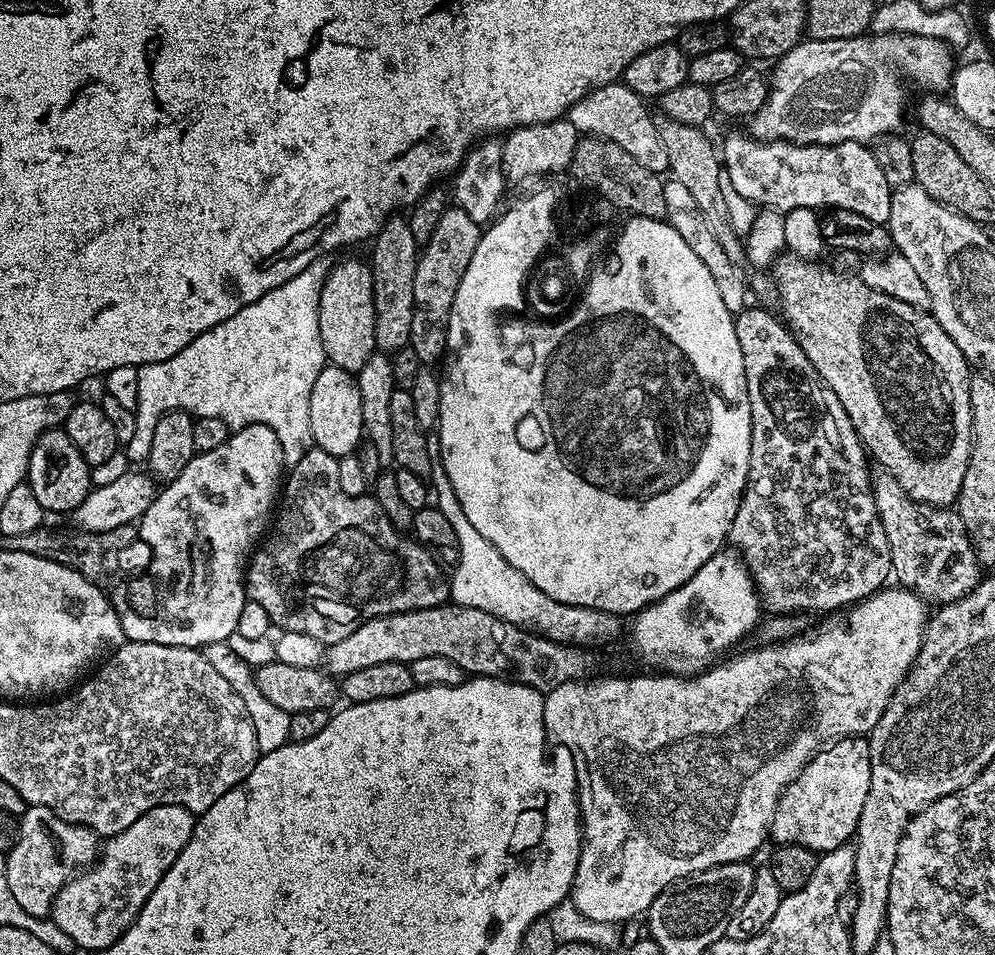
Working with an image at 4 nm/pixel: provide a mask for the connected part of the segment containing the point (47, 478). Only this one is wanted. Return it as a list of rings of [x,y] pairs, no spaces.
[[[59,427],[48,429],[40,435],[38,442],[34,442],[26,483],[30,486],[30,490],[34,490],[38,502],[42,502],[45,513],[48,514],[75,512],[93,489],[91,467],[86,458],[78,454],[78,446],[74,446],[74,442],[70,442],[68,435]]]

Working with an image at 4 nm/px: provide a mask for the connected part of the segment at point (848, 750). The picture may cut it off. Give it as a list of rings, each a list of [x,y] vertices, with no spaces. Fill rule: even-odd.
[[[847,736],[823,748],[780,795],[770,829],[777,845],[797,844],[823,854],[845,847],[855,837],[862,806],[870,794],[870,746],[862,736]]]

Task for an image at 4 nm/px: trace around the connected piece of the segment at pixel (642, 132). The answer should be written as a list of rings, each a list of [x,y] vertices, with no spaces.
[[[622,82],[603,84],[601,88],[588,92],[581,100],[574,102],[566,113],[566,119],[575,126],[577,132],[614,142],[614,146],[622,146],[622,150],[626,150],[626,154],[630,154],[640,165],[646,166],[646,170],[664,174],[668,172],[666,146],[662,146],[657,121],[652,121],[644,104],[647,104],[645,97],[634,94],[634,90]]]

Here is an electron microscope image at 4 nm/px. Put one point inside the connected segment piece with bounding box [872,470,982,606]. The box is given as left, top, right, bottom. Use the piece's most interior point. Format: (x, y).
(932, 555)

